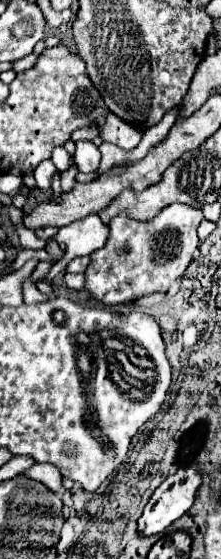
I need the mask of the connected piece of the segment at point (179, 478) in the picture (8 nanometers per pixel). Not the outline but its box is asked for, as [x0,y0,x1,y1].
[137,467,201,537]

